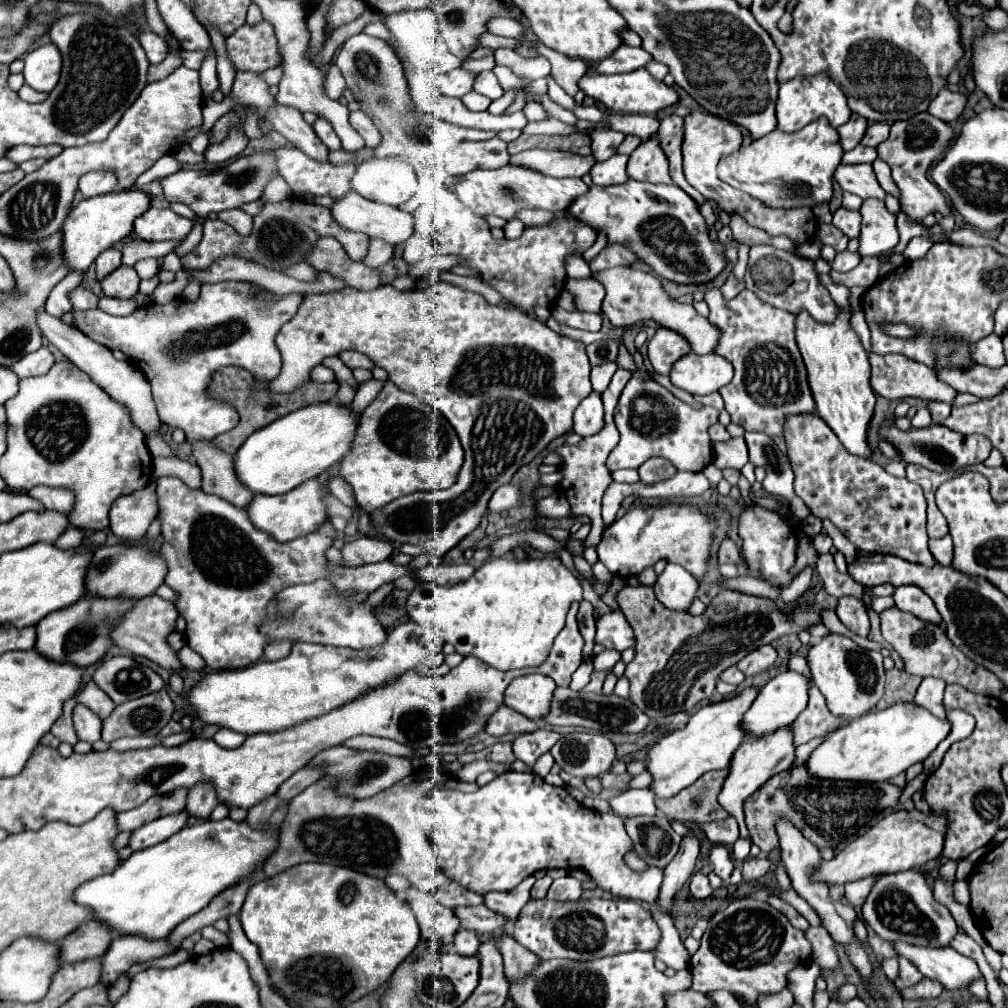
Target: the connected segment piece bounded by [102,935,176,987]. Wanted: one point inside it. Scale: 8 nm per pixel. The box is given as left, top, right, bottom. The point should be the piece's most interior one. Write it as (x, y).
(126, 950)

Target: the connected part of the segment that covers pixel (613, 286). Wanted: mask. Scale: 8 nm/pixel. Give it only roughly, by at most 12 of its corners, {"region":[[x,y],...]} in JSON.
{"region":[[636,267],[592,273],[606,289],[614,327],[680,333],[692,353],[712,353],[720,331]]}

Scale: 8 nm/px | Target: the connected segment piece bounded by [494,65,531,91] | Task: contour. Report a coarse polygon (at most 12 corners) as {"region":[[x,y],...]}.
{"region":[[502,65],[494,67],[494,75],[500,85],[510,91],[512,87],[523,88],[531,80],[518,77]]}

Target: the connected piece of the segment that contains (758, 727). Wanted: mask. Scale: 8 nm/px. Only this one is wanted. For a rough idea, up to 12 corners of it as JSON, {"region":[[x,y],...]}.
{"region":[[778,673],[744,715],[748,735],[790,725],[808,705],[810,679]]}

